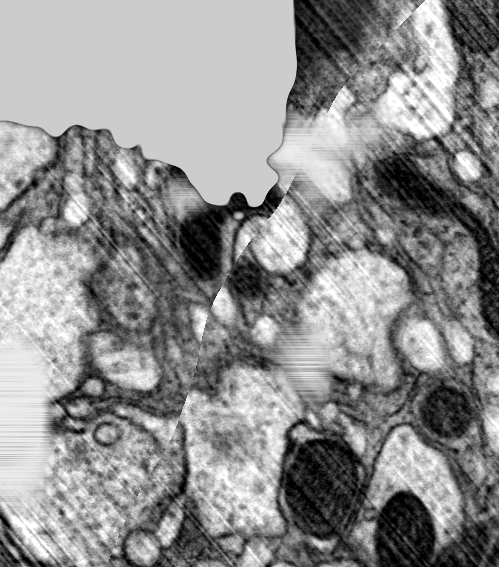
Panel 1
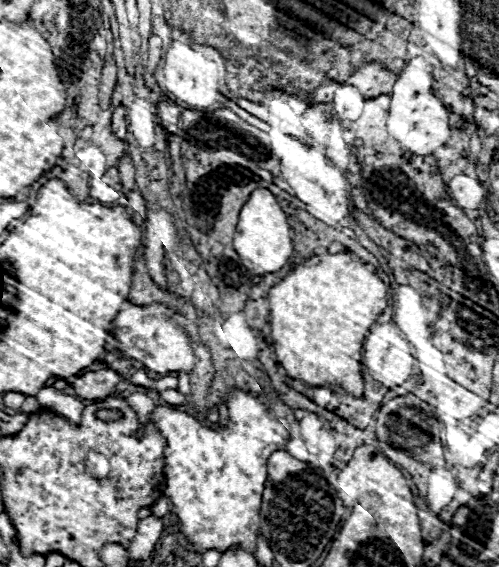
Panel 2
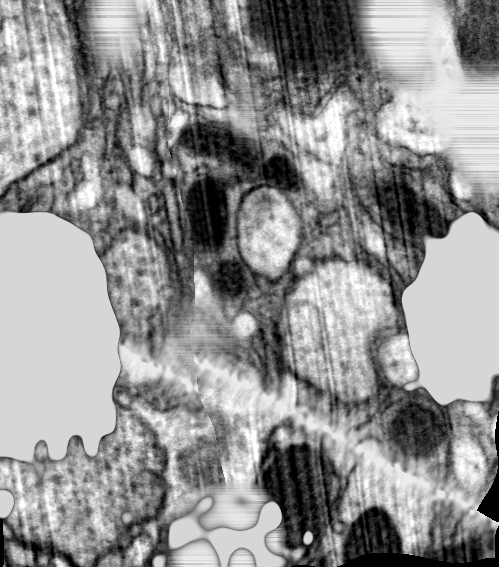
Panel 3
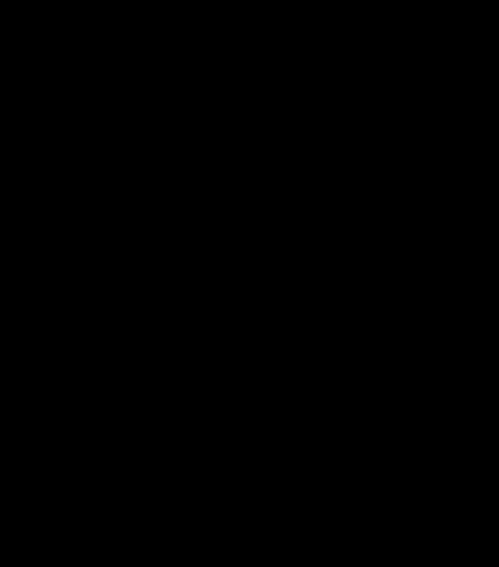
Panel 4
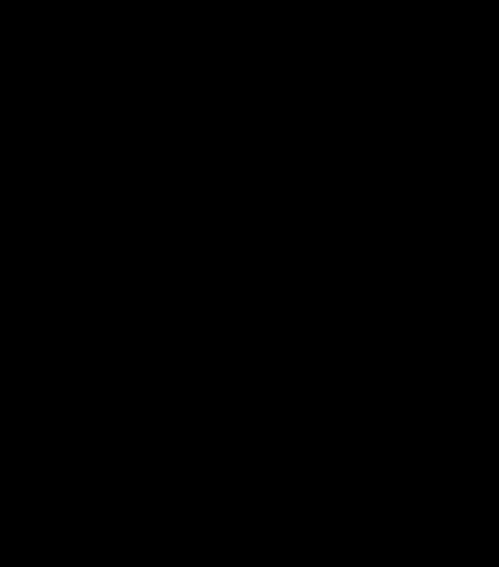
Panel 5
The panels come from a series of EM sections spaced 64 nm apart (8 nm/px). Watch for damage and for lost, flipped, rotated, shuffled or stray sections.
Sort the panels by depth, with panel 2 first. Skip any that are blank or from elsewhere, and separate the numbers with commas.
2, 1, 3

